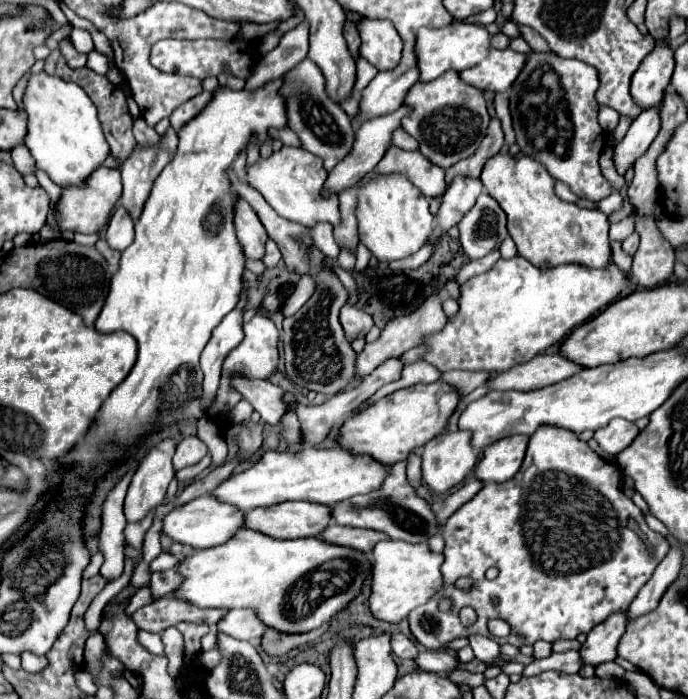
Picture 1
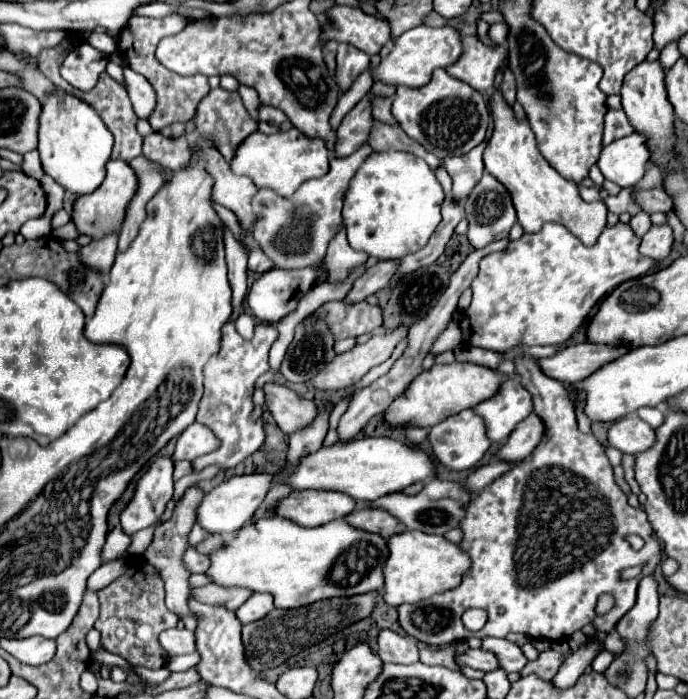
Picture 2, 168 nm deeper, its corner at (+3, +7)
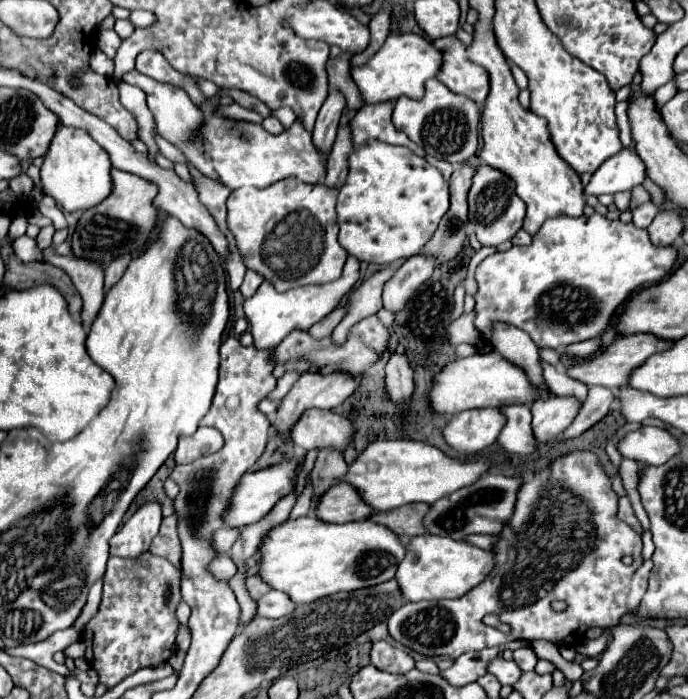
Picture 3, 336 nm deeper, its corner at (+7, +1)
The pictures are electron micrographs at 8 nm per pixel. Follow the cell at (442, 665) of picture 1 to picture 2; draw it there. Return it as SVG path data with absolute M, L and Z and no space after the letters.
M470 649L464 655L460 655L456 659L456 663L458 665L470 665L470 667L486 671L486 673L500 669L500 661L496 659L496 655L492 651L484 651L484 649Z

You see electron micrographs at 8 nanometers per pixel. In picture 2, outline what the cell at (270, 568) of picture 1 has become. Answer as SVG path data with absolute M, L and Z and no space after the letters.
M268 517L268 519L260 519L256 521L254 525L252 523L246 523L238 537L234 541L228 543L226 549L220 549L216 553L210 555L210 569L208 569L208 575L214 579L214 583L218 585L226 585L226 587L248 587L256 593L272 593L274 595L274 605L280 607L280 609L296 609L296 607L304 607L304 605L310 605L314 601L320 601L320 599L330 599L330 597L350 597L350 595L360 595L360 593L368 593L368 591L376 591L380 587L384 587L384 563L388 559L388 541L376 533L370 533L370 531L358 531L356 527L344 523L344 519L338 519L338 521L330 521L328 525L320 525L320 527L314 527L314 529L306 529L306 527L300 527L296 523L292 523L290 519L284 519L284 517Z

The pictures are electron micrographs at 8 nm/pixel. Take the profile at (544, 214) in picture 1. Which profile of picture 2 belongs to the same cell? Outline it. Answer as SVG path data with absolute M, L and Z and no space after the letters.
M500 89L490 95L490 111L494 117L494 131L484 149L486 171L492 173L510 191L514 207L518 211L518 221L526 233L536 233L544 223L556 221L566 225L584 245L594 245L602 229L606 227L606 205L602 201L586 203L580 197L578 183L564 179L538 151L534 131L528 119L516 119L512 105L506 103Z

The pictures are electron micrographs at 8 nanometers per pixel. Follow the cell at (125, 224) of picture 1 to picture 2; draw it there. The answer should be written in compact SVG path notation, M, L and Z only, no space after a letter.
M108 235L100 241L88 243L86 247L80 247L78 255L80 259L84 259L86 267L92 267L94 271L100 271L102 275L106 275L114 265L116 243L118 243L118 235Z

